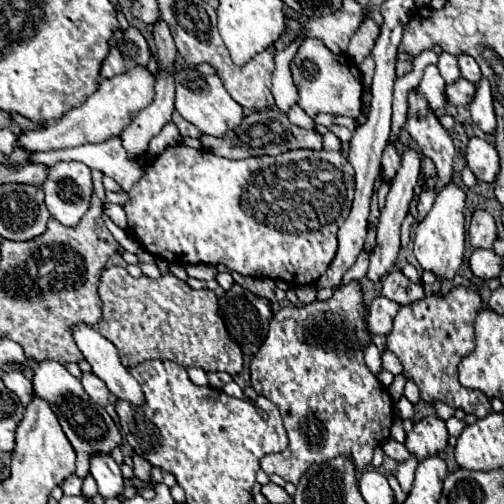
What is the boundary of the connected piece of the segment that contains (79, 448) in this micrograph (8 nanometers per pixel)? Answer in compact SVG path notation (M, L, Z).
M56 360L38 362L34 366L32 384L34 384L34 394L40 396L42 400L46 400L50 404L52 412L56 412L64 434L68 436L70 444L74 446L74 450L78 454L74 474L84 480L88 476L88 452L110 452L114 446L120 446L122 438L120 438L118 426L114 424L114 420L108 416L108 412L102 406L92 404L90 396L84 392L82 384L80 384L80 380L76 376L72 376L66 370L66 366Z

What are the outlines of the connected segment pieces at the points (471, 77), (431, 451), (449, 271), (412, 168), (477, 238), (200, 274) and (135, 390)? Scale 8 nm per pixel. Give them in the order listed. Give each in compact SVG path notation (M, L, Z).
M466 54L458 56L458 66L460 66L462 78L466 78L468 82L476 84L480 80L482 74L480 74L480 68L478 68L478 64L476 64L476 60L472 56L466 56Z
M422 418L414 424L412 432L406 434L408 452L420 462L428 456L440 454L448 444L448 430L440 418Z
M448 184L446 188L440 190L432 210L428 212L428 216L416 228L414 234L416 260L424 270L432 272L442 282L454 278L464 258L464 204L466 204L464 192L458 186Z
M408 144L402 152L402 164L400 164L400 172L396 172L396 176L392 178L392 184L390 184L390 192L386 196L386 206L382 210L382 216L380 216L380 224L378 224L378 236L376 236L376 248L374 252L370 254L370 266L368 266L368 278L378 282L384 274L390 272L390 268L394 266L396 262L396 256L398 256L398 250L400 250L400 226L406 218L406 212L408 212L408 206L414 198L414 188L418 184L418 174L420 174L420 154Z
M474 210L470 218L468 238L472 248L492 248L492 242L496 240L496 222L486 210Z
M192 264L192 266L188 266L186 268L186 272L188 272L188 276L192 276L192 278L200 278L200 280L212 280L214 278L214 274L216 274L216 268L214 266L208 266L208 264Z
M74 324L72 338L78 350L84 354L86 362L92 366L92 372L108 386L108 390L122 400L128 400L136 406L144 402L144 394L136 378L120 364L116 346L96 332L90 324Z

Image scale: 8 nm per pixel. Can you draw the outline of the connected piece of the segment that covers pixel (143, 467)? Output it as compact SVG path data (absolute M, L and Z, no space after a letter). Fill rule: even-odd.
M134 456L134 476L136 476L136 478L148 480L148 478L150 478L150 470L152 470L152 466L150 466L144 458Z

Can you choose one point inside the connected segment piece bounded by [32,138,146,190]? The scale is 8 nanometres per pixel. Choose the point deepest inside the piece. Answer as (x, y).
(109, 157)

